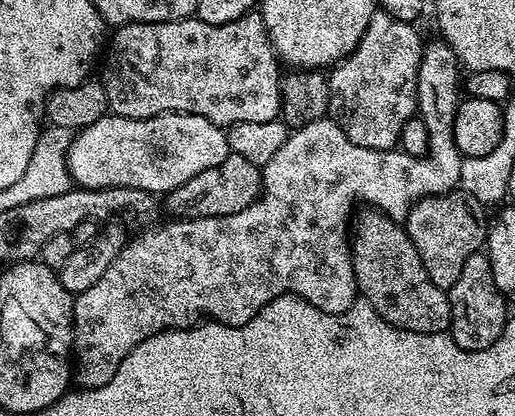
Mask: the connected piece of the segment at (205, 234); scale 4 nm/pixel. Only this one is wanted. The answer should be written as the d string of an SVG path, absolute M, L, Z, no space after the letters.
M434 38L430 44L428 41L422 47L419 82L417 83L417 111L421 121L427 126L427 134L429 135L429 151L424 156L412 156L400 150L371 150L363 146L355 146L350 140L342 137L341 127L332 118L307 122L307 126L292 129L287 142L283 142L283 146L279 146L279 151L271 158L271 162L267 162L261 168L261 194L257 197L255 203L247 206L247 210L239 210L239 214L231 214L230 216L208 216L198 220L177 218L169 222L173 224L162 223L160 226L153 226L142 231L145 233L142 236L135 237L134 240L132 237L126 243L125 249L115 258L115 262L111 262L111 266L107 266L103 278L99 278L99 282L93 283L87 290L78 292L73 296L73 350L71 356L75 363L71 368L71 376L76 387L82 389L107 386L107 382L111 382L115 370L119 370L119 362L123 362L123 358L127 358L127 354L131 354L131 350L135 346L139 346L139 342L143 342L155 334L171 332L174 328L192 328L205 321L218 324L246 324L251 318L255 318L255 314L259 314L259 310L263 310L263 306L267 306L272 300L280 296L301 296L324 312L346 312L359 299L351 251L350 228L351 217L354 215L353 207L356 206L357 200L361 204L369 203L365 205L368 205L370 209L382 212L395 221L405 222L411 209L421 199L426 199L429 196L447 195L454 191L461 182L461 161L463 157L461 151L455 146L455 114L462 99L462 65L457 59L455 50L447 41Z

